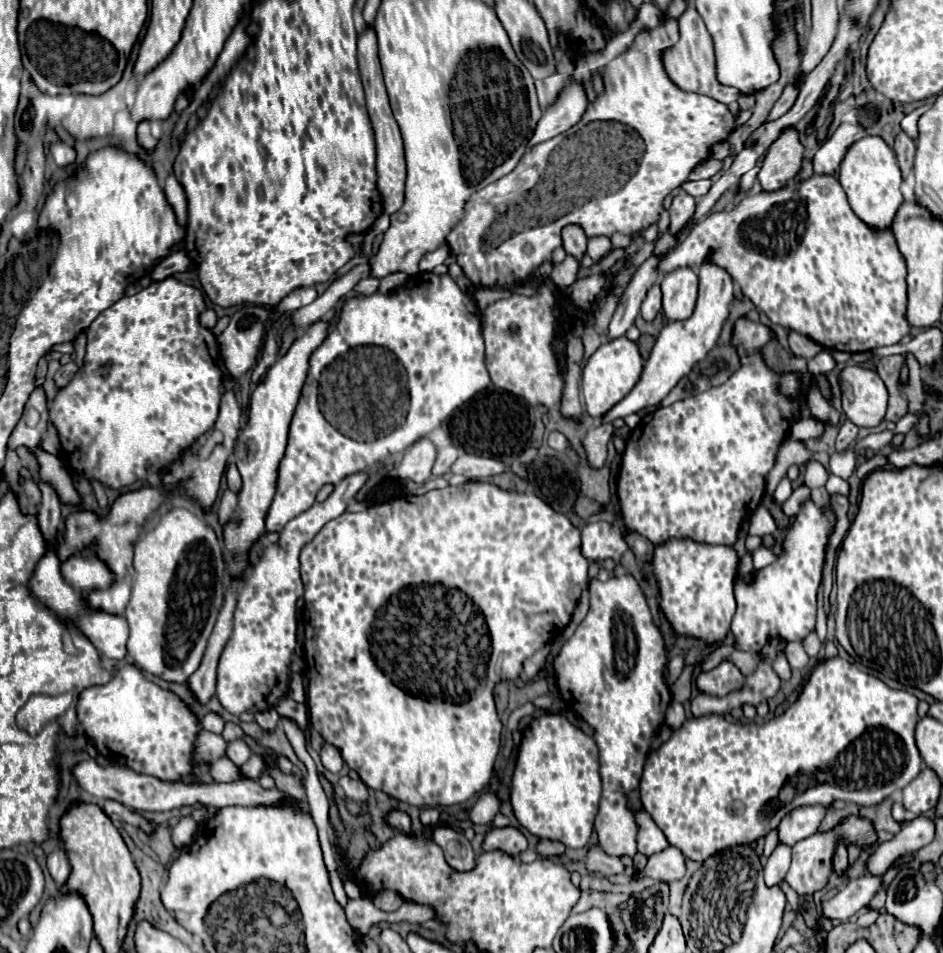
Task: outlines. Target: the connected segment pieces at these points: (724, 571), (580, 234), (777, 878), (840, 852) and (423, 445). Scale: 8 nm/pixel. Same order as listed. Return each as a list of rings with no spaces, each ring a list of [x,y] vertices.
[[[670,539],[656,545],[652,563],[642,569],[646,575],[656,575],[660,585],[660,609],[680,635],[694,635],[706,643],[724,639],[730,631],[732,615],[736,613],[736,601],[732,583],[736,579],[738,555],[732,547],[702,545],[692,539]]]
[[[570,223],[562,229],[562,243],[564,243],[562,247],[566,249],[566,253],[572,253],[576,259],[580,259],[586,253],[586,241],[588,237],[580,225]]]
[[[784,843],[776,845],[776,849],[772,851],[772,855],[764,865],[764,879],[768,885],[776,885],[784,881],[784,875],[788,873],[788,867],[790,867],[790,853],[792,849],[788,845]]]
[[[840,845],[840,847],[836,849],[832,867],[834,867],[834,873],[836,873],[836,875],[844,875],[844,871],[848,869],[848,853],[846,853],[846,847],[844,847],[844,845]]]
[[[426,437],[418,439],[398,459],[398,465],[396,465],[398,477],[412,479],[416,483],[424,483],[430,477],[436,455],[438,455],[436,445],[430,439],[426,439]]]

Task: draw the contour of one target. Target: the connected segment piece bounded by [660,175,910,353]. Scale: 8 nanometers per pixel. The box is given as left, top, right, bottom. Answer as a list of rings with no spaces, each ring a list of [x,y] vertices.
[[[812,175],[806,181],[790,181],[788,185],[784,185],[778,191],[760,191],[758,195],[744,195],[738,205],[734,205],[730,211],[718,211],[718,213],[710,213],[704,221],[700,221],[692,233],[688,235],[688,239],[684,239],[666,259],[662,259],[660,263],[660,271],[672,271],[678,267],[700,267],[704,261],[710,261],[718,267],[722,267],[724,271],[728,271],[728,275],[732,277],[732,281],[740,287],[740,291],[760,309],[768,315],[768,319],[776,325],[782,325],[786,329],[798,331],[810,339],[814,339],[816,343],[820,343],[826,349],[832,351],[848,351],[848,353],[856,353],[856,351],[872,351],[876,347],[884,347],[884,345],[896,345],[902,337],[908,335],[910,331],[910,323],[906,319],[906,259],[902,257],[896,237],[892,233],[892,229],[872,229],[870,225],[866,225],[862,219],[858,219],[858,215],[850,209],[848,201],[846,201],[846,193],[840,185],[840,181],[834,175]]]

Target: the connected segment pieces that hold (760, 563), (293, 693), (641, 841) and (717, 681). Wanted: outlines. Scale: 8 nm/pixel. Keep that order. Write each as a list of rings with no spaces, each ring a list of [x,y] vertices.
[[[760,547],[758,551],[754,551],[752,553],[753,559],[753,568],[754,569],[762,569],[762,567],[766,567],[766,565],[770,565],[770,563],[774,563],[776,559],[778,559],[778,555],[774,555],[770,549],[766,549],[766,547]]]
[[[291,673],[290,675],[290,697],[296,703],[304,703],[306,701],[305,681],[300,673]]]
[[[644,809],[636,811],[634,817],[636,817],[636,825],[638,825],[638,835],[636,835],[638,853],[644,853],[648,857],[670,845],[668,839],[664,837],[664,833],[658,829],[658,825],[652,821],[652,817]]]
[[[722,661],[712,671],[702,671],[696,677],[698,689],[714,697],[724,697],[732,691],[738,691],[742,689],[742,683],[744,683],[744,675],[738,671],[738,667],[732,661]]]

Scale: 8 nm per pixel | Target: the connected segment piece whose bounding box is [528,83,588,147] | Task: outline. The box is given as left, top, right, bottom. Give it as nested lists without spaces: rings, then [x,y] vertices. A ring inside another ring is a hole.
[[[572,83],[570,87],[562,89],[556,103],[546,107],[546,111],[542,113],[542,117],[534,129],[534,135],[528,141],[528,147],[534,147],[542,141],[548,141],[548,139],[568,131],[572,125],[576,125],[580,121],[586,105],[588,105],[588,101],[586,101],[586,95],[584,95],[584,89],[580,83]]]

